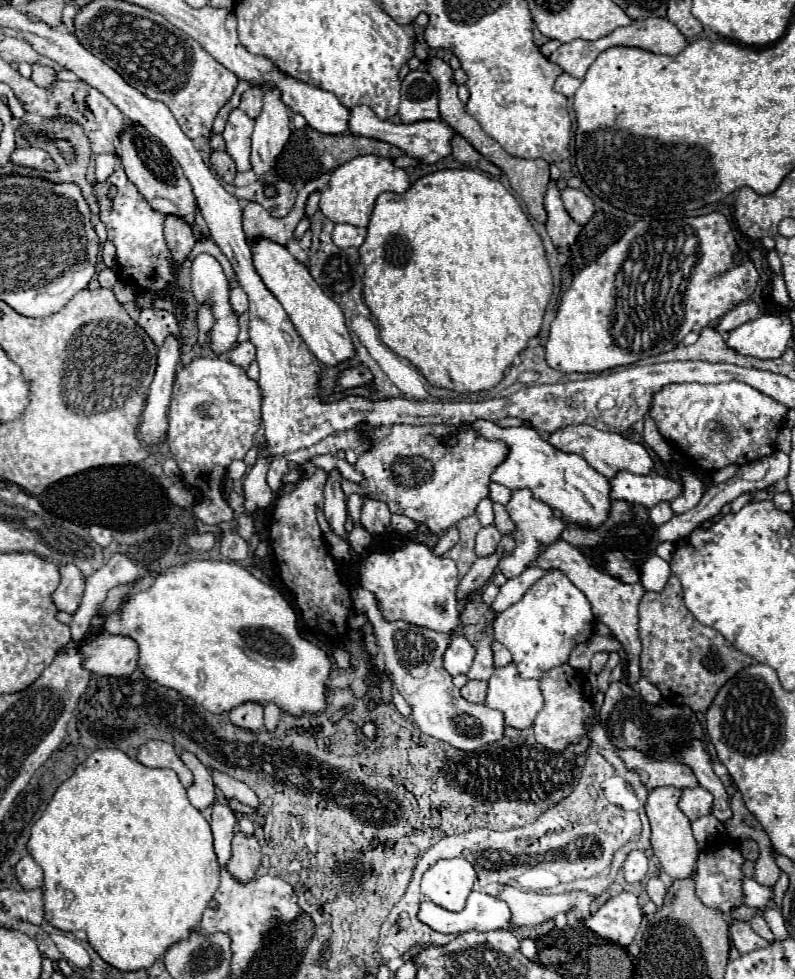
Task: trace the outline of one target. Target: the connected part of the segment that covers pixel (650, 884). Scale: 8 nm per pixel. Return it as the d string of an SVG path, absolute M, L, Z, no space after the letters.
M658 876L650 878L650 880L646 882L646 892L648 892L650 900L660 908L660 906L662 906L662 900L664 900L664 896L666 896L666 886L664 886L664 882L662 882Z

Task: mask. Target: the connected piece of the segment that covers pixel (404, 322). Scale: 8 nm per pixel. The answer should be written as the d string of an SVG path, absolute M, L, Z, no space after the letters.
M458 168L458 170L438 170L434 174L418 178L404 194L384 192L378 196L370 224L368 236L359 248L360 262L364 266L364 304L370 308L372 318L378 324L382 342L396 352L400 358L410 360L424 378L438 388L448 388L456 392L480 392L494 388L502 378L506 368L512 366L512 360L526 348L528 340L538 336L544 320L544 310L552 296L552 274L548 260L544 256L544 246L528 216L520 208L518 200L504 190L502 182L480 170Z

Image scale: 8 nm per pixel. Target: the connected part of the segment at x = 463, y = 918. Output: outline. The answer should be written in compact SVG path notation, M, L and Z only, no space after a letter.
M472 892L466 908L460 912L448 912L434 902L426 900L420 906L418 918L428 924L432 930L442 934L462 934L470 930L488 932L488 930L500 930L500 928L512 928L512 912L508 910L508 904L500 898L494 898L484 892Z

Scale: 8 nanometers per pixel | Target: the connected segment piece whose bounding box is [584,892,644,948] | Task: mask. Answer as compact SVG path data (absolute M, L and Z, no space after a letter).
M622 892L610 898L596 914L586 918L584 924L598 936L626 948L634 940L642 916L644 912L638 898L632 892Z

